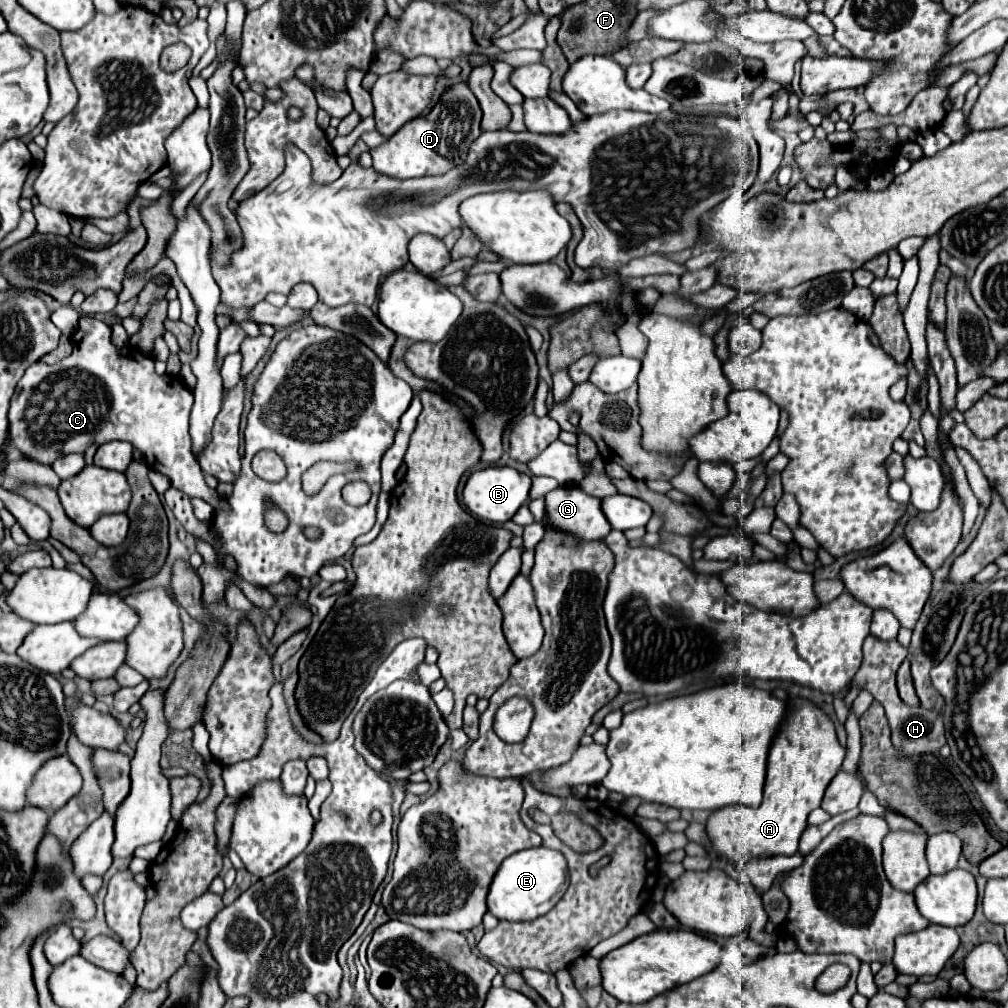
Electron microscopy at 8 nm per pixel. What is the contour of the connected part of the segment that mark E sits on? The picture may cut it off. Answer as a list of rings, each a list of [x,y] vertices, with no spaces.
[[[533,847],[507,857],[487,893],[487,911],[499,921],[533,921],[555,907],[567,889],[567,863],[559,851]]]

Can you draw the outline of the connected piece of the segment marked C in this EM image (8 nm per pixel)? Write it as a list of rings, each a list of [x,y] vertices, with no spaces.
[[[81,315],[77,331],[71,335],[73,353],[59,361],[57,365],[47,365],[35,361],[27,367],[25,375],[17,383],[15,395],[11,397],[9,407],[9,433],[11,443],[23,451],[29,459],[51,465],[59,455],[71,451],[85,451],[89,445],[101,445],[113,439],[129,441],[133,447],[141,449],[147,459],[147,467],[159,471],[171,479],[171,485],[179,491],[185,491],[189,497],[201,497],[217,511],[229,511],[227,499],[223,499],[215,489],[209,489],[203,481],[203,471],[197,459],[191,455],[191,437],[189,437],[189,413],[193,403],[193,393],[183,385],[179,377],[171,379],[167,375],[157,375],[153,369],[153,359],[141,355],[139,349],[125,345],[117,349],[111,343],[111,329],[91,317]]]

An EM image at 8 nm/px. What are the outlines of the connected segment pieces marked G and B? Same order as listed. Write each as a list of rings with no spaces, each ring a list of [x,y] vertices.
[[[557,487],[545,495],[545,521],[547,527],[555,531],[565,531],[581,541],[603,541],[611,525],[601,511],[601,499],[583,493],[579,487]]]
[[[493,465],[493,467],[477,469],[471,473],[471,477],[467,479],[465,489],[463,489],[463,503],[473,515],[477,515],[481,519],[487,519],[493,523],[505,523],[517,513],[517,509],[521,505],[527,503],[529,489],[531,489],[531,477],[529,475],[519,473],[513,467]]]

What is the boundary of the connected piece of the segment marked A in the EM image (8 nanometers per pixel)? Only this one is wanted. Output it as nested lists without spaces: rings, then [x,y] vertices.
[[[791,701],[787,721],[771,747],[763,803],[757,809],[723,807],[713,811],[705,825],[711,851],[735,869],[743,869],[753,859],[795,855],[799,851],[801,833],[807,827],[807,817],[821,805],[823,793],[833,775],[841,769],[843,759],[845,747],[837,741],[831,719],[809,701]]]

